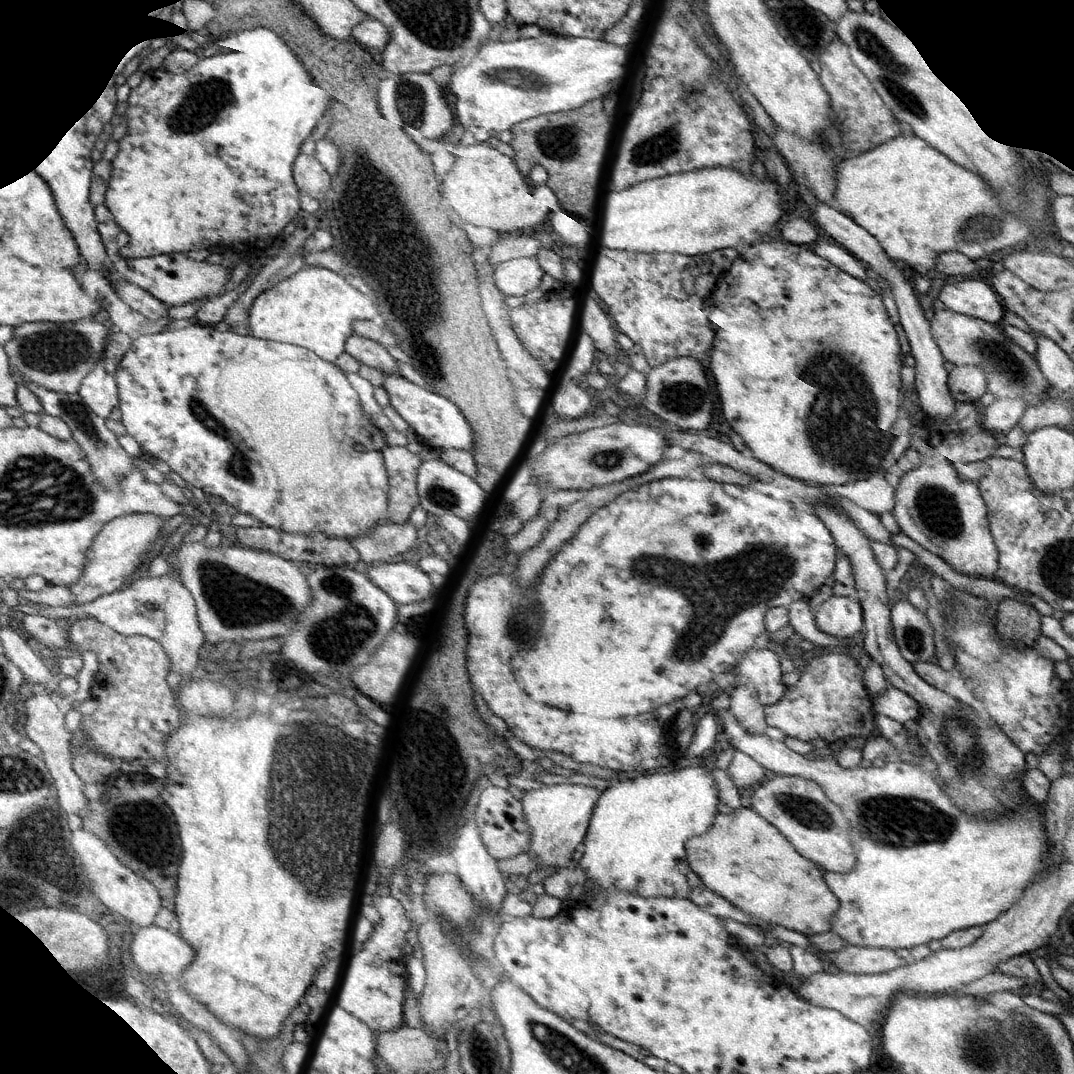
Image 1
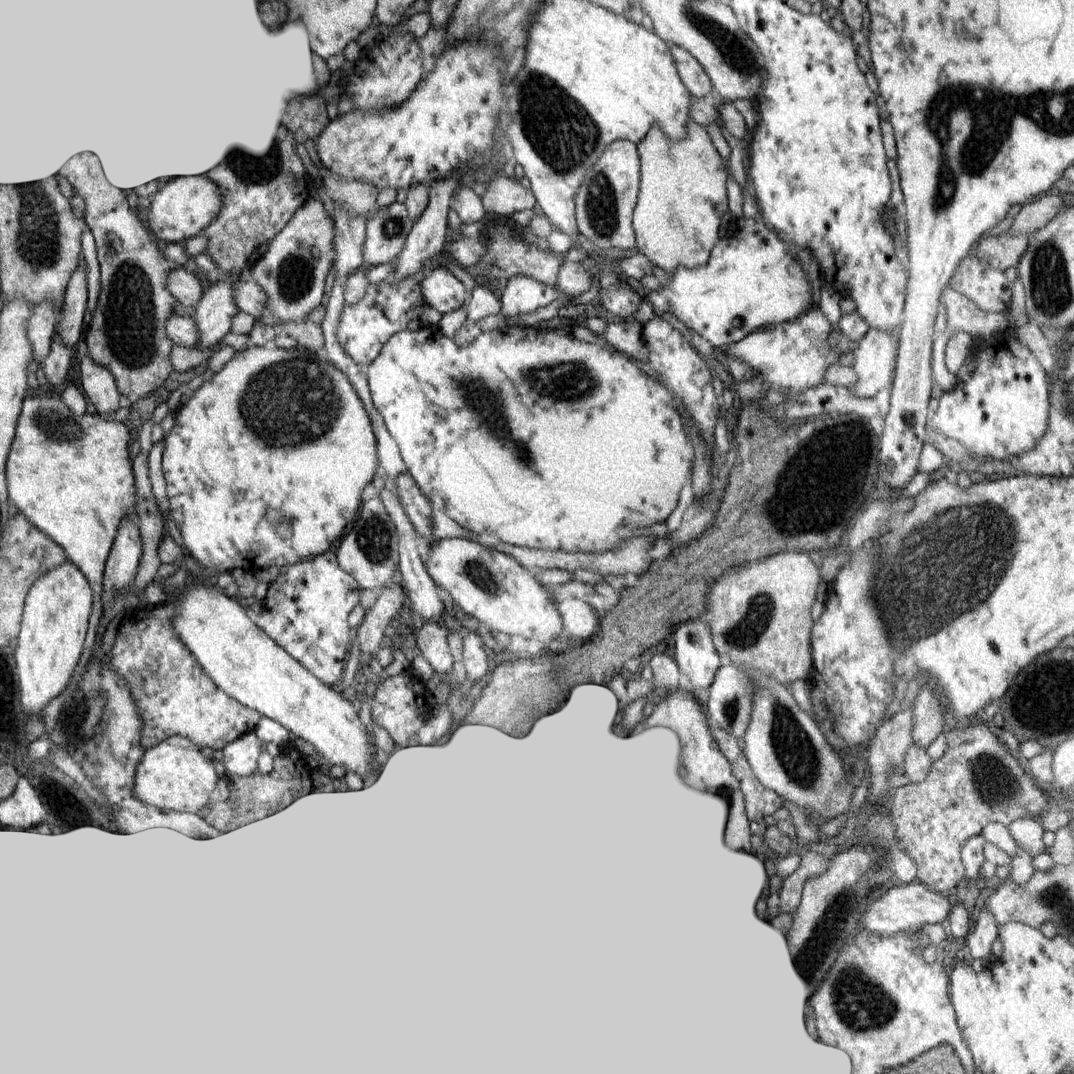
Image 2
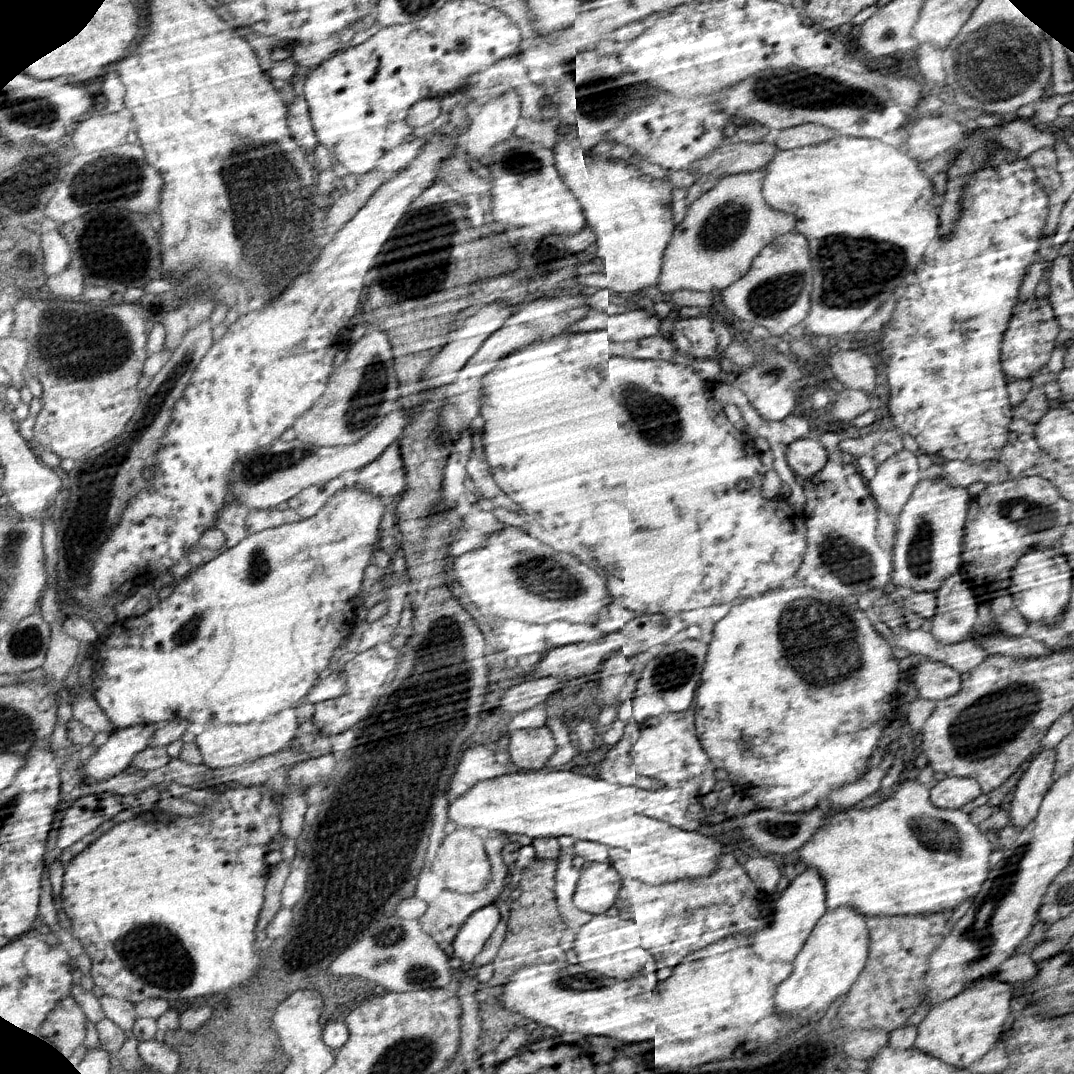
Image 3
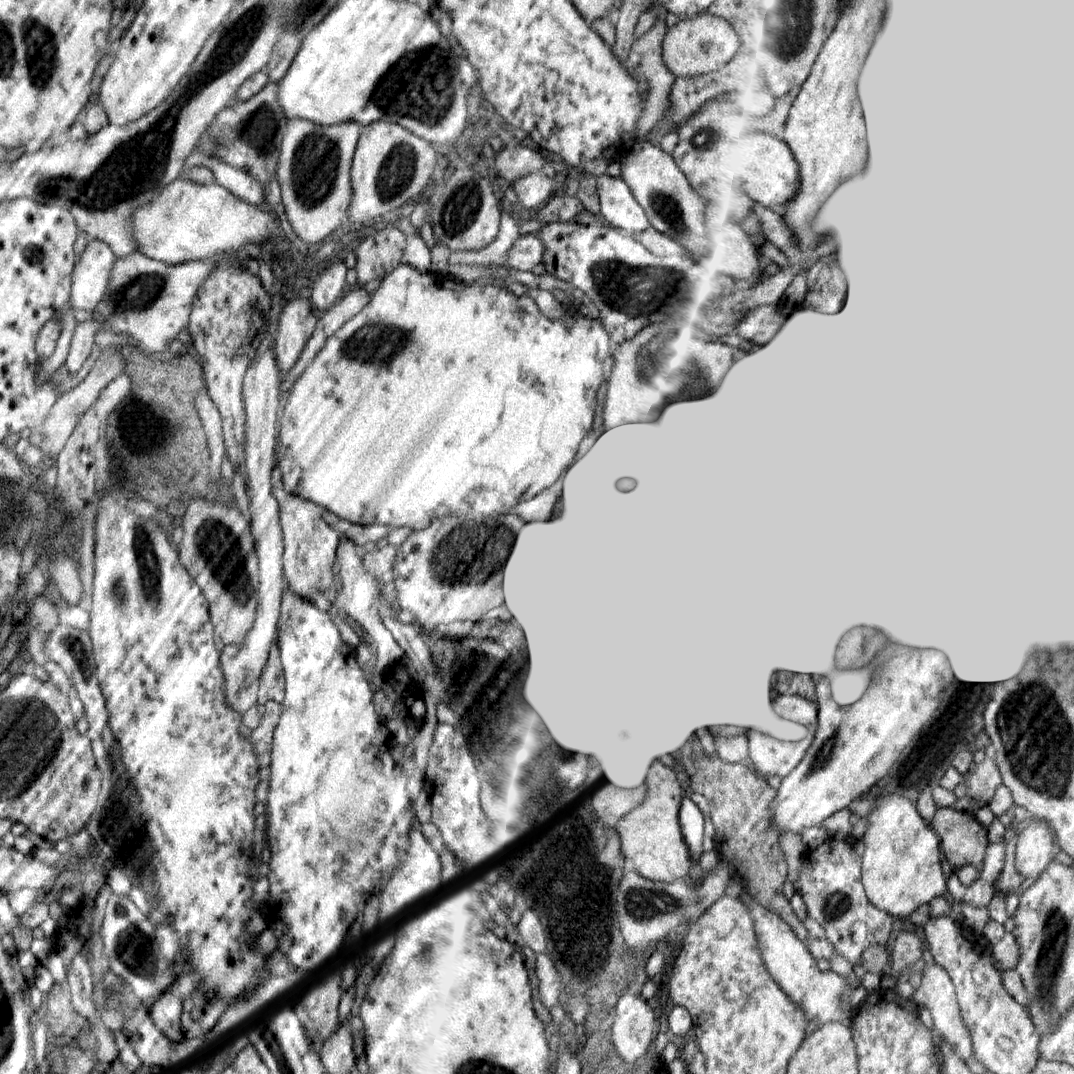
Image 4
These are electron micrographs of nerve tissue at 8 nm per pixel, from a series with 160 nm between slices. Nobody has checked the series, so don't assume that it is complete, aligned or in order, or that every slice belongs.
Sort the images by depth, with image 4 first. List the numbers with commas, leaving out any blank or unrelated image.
4, 3, 2, 1

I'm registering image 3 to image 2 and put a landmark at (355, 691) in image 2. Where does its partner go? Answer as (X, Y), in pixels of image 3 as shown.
(569, 765)

